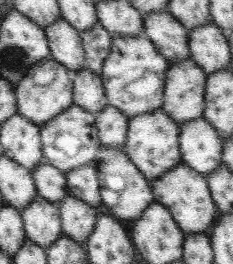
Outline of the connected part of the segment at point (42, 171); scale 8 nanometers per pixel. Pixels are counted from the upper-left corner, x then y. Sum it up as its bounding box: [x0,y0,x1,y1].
[31,162,67,208]

